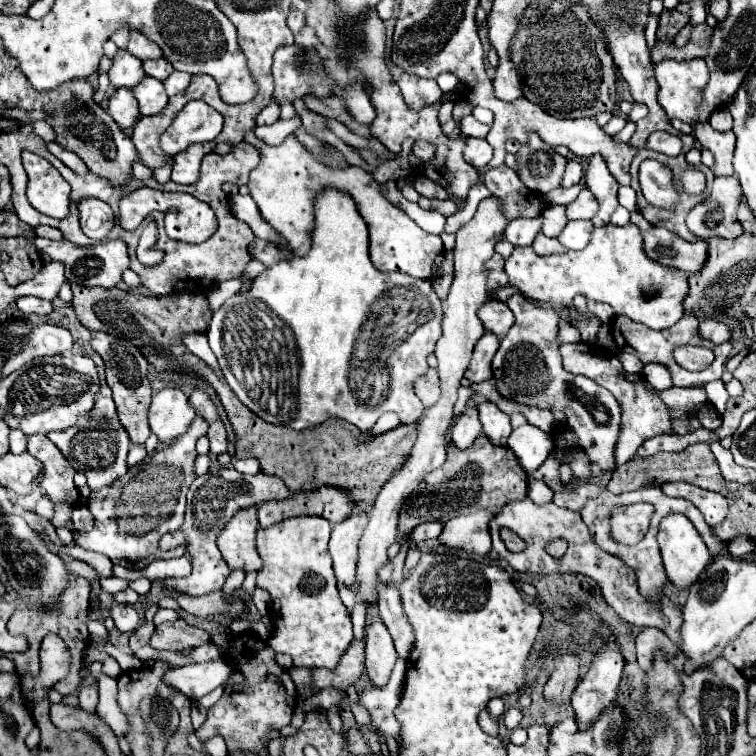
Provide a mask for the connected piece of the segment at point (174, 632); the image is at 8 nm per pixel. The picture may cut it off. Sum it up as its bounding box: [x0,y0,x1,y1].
[150,620,210,650]

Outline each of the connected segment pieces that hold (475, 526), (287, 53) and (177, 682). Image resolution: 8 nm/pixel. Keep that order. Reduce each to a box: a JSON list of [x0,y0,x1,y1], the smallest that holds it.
[[438,510,494,556],[272,44,338,104],[164,658,232,700]]

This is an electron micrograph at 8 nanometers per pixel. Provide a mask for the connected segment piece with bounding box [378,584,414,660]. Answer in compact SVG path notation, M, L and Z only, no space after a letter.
M378 586L380 592L380 600L378 600L378 608L380 608L380 618L386 624L396 652L402 660L408 660L412 646L414 646L414 630L410 626L410 620L402 608L402 600L398 594L396 586Z

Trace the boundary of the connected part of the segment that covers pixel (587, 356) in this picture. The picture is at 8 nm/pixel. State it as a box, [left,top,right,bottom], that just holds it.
[560,344,670,466]

